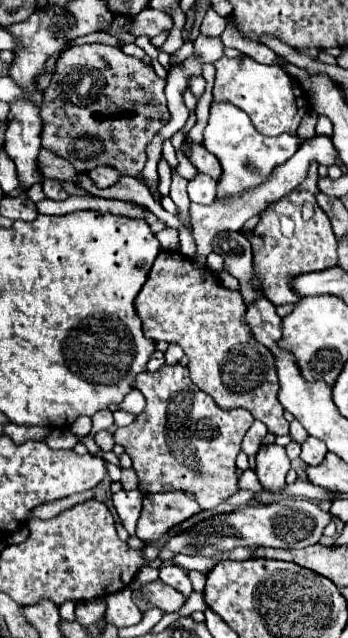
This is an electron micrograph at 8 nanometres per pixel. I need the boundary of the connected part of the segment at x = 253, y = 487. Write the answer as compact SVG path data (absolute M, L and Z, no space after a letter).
M247 469L247 471L239 477L239 487L241 487L241 489L249 489L249 491L253 491L253 493L263 491L263 485L259 483L255 471L251 471L251 469Z

